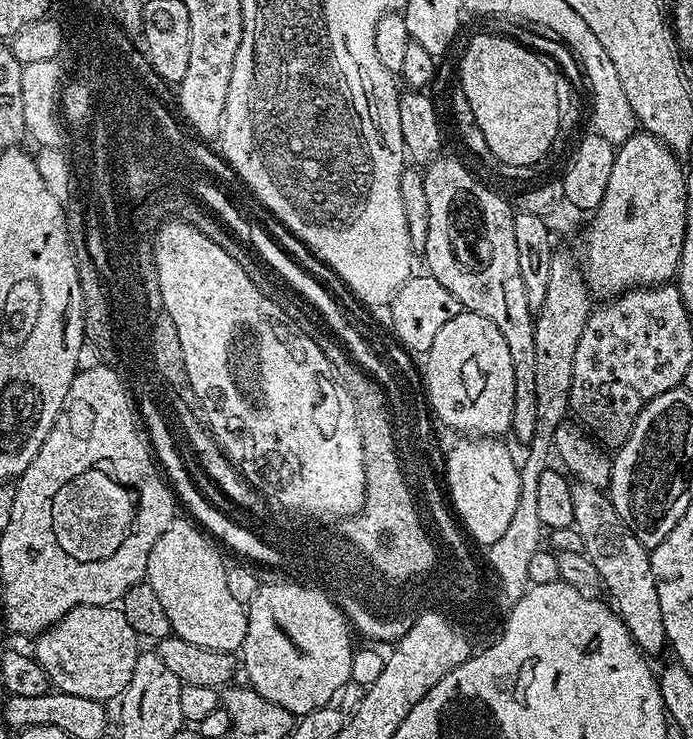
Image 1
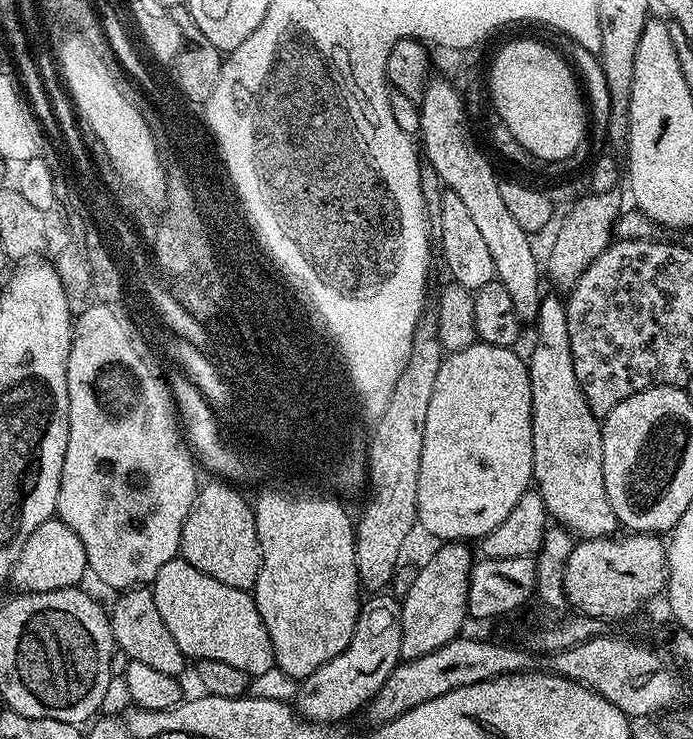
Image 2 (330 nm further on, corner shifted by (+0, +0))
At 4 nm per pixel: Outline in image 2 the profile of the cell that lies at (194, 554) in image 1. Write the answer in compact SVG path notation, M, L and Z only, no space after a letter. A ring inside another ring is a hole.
M183 558L166 562L150 587L158 614L162 614L166 630L170 630L185 658L227 662L229 666L238 666L249 677L266 674L275 665L270 634L262 622L262 614L258 614L256 597L251 591L226 586L226 582L202 574L202 570L190 566Z

